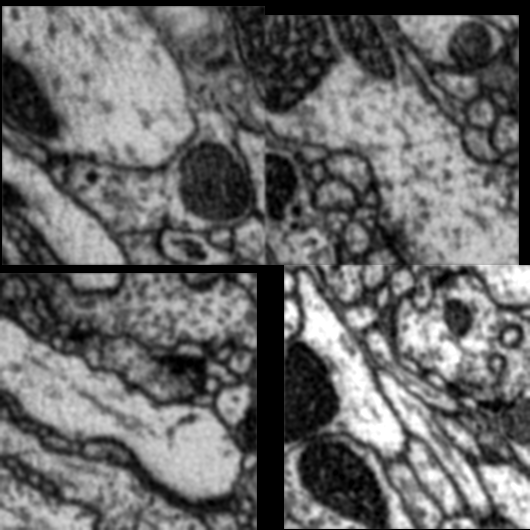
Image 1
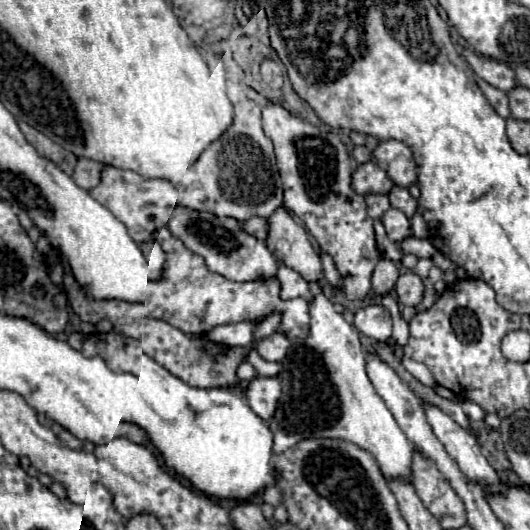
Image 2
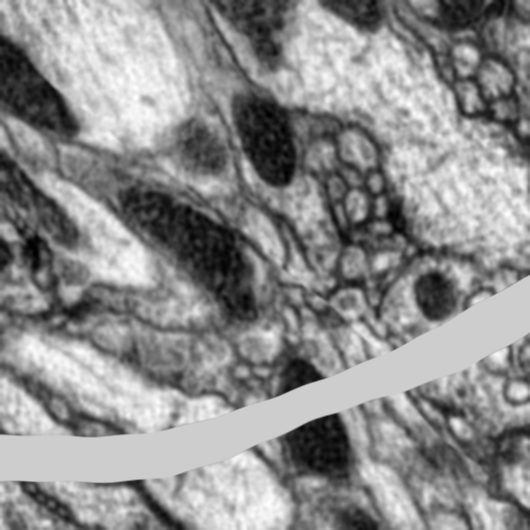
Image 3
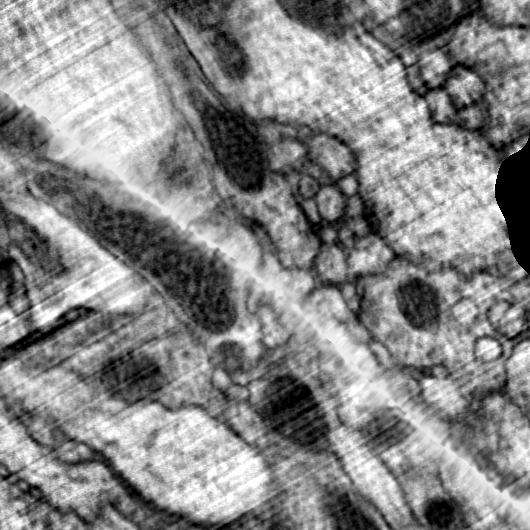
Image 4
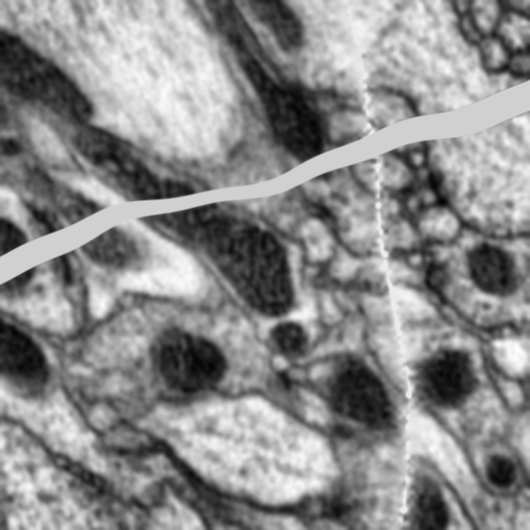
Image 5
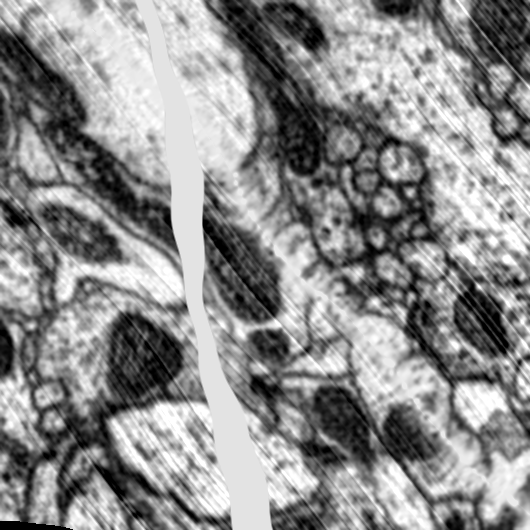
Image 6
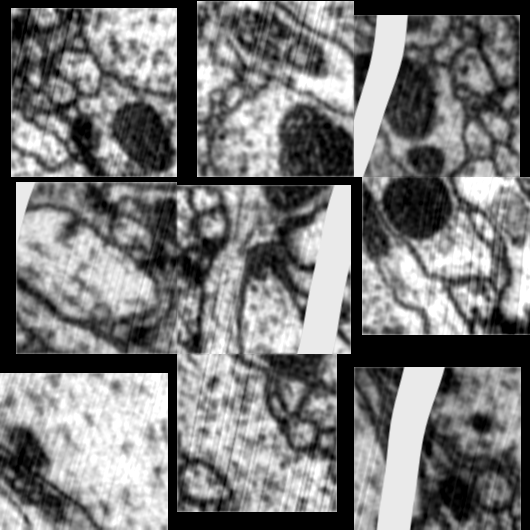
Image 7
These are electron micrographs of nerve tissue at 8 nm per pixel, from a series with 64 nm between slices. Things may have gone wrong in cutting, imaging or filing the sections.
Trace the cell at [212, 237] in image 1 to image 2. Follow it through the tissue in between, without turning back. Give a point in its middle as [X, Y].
[258, 227]

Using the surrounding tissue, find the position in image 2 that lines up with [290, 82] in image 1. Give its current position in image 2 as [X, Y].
[338, 66]

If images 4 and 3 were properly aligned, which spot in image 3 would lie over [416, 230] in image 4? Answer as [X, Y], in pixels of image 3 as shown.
[439, 225]

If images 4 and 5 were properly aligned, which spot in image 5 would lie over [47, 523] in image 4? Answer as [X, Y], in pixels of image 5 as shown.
[111, 514]

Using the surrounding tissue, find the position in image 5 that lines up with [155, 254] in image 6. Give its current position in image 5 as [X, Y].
[186, 253]

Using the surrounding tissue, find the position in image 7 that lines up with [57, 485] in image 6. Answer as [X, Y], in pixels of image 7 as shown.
[233, 291]

